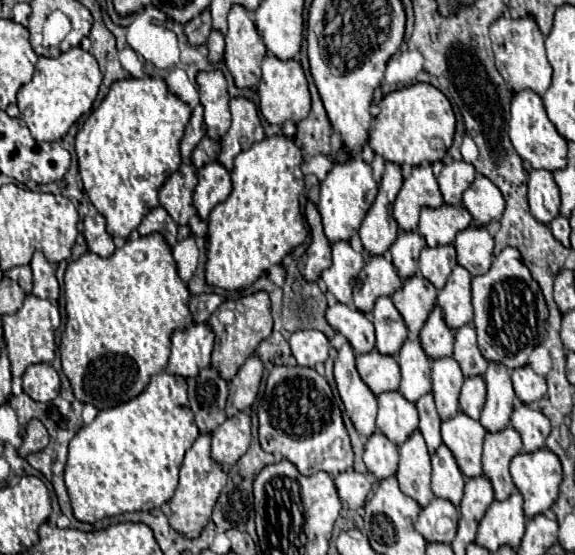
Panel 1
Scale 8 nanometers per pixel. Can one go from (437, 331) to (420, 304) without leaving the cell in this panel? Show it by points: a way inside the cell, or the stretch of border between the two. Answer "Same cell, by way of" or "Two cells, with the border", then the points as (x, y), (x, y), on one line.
Two cells, with the border (417, 337), (423, 325), (427, 322), (431, 311), (436, 306)

